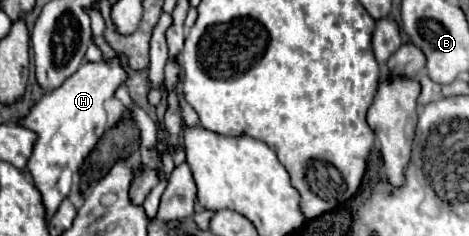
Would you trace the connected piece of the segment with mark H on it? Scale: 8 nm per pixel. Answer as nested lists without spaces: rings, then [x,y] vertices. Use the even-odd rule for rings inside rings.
[[[118,60],[84,62],[56,92],[48,92],[36,102],[26,116],[18,120],[18,126],[28,128],[36,134],[32,156],[26,164],[26,176],[32,178],[34,186],[42,196],[46,220],[54,216],[60,202],[70,194],[72,176],[80,170],[88,154],[94,150],[98,140],[106,132],[106,110],[104,102],[114,96],[114,90],[124,82],[126,74]]]

